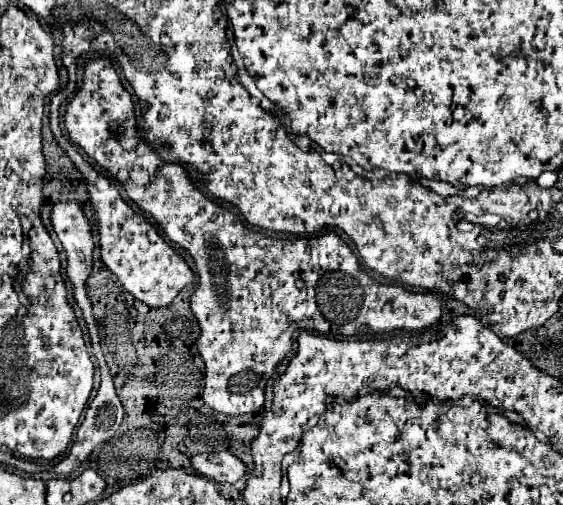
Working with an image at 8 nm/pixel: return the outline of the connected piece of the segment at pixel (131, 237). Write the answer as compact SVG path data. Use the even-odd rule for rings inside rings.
M86 182L90 206L98 222L100 234L100 258L118 276L120 284L138 300L148 306L168 306L174 296L188 284L194 282L194 272L188 268L184 258L146 222L142 216L132 214L134 210L120 198L118 188L110 184L106 190L98 190L94 182Z

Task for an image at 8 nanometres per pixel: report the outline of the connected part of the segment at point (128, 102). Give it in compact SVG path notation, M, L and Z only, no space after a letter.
M108 58L86 62L84 80L66 108L64 126L70 140L108 170L124 186L130 200L146 216L154 218L174 244L182 246L194 258L198 280L190 294L190 306L200 326L196 346L206 364L202 400L212 410L232 416L256 412L264 404L264 386L268 378L292 348L294 330L314 330L324 336L368 336L392 334L396 328L422 330L440 318L440 294L410 292L396 284L378 284L360 268L358 258L336 232L322 232L316 238L298 238L290 242L244 228L238 216L228 208L214 204L214 200L192 182L184 166L164 162L142 138L136 126L132 94L122 86Z

